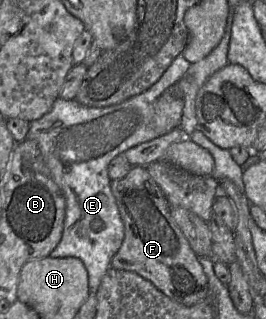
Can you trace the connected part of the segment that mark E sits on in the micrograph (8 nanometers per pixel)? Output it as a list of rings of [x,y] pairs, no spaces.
[[[182,54],[178,55],[148,90],[107,107],[87,107],[75,99],[58,97],[47,114],[30,122],[26,139],[36,142],[53,180],[66,200],[62,237],[49,257],[80,259],[88,272],[90,293],[97,293],[125,235],[111,190],[109,163],[129,148],[158,137],[152,123],[154,102],[184,76],[190,65]]]

